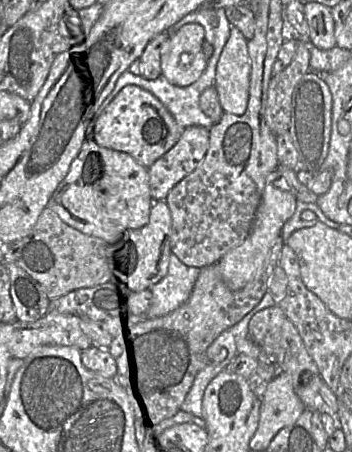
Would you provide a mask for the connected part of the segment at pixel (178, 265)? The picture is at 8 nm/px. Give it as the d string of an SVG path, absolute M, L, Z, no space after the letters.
M171 253L167 274L150 288L153 293L152 305L144 318L168 315L186 303L200 272L201 268L187 266Z

